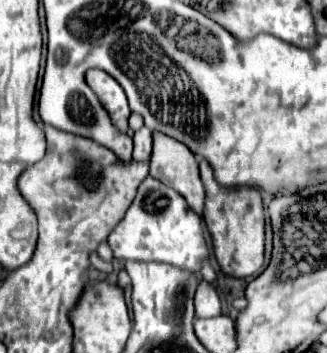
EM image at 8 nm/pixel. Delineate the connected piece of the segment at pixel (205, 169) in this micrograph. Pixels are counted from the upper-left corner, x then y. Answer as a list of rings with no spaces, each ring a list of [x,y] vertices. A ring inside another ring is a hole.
[[[200,160],[200,176],[206,188],[204,220],[212,236],[214,256],[220,264],[222,274],[234,278],[248,278],[264,266],[264,210],[262,198],[256,188],[224,188],[214,176],[206,160]]]

